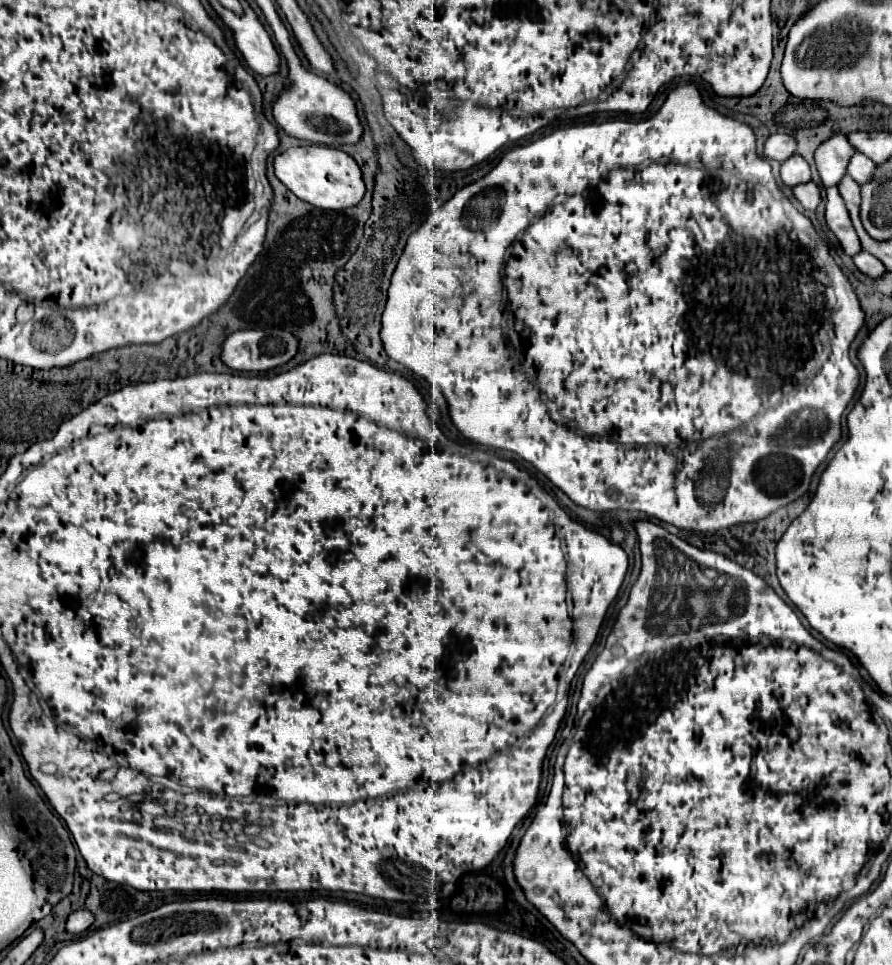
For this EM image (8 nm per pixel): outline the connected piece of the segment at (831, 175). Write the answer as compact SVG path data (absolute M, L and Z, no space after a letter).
M833 135L829 141L819 145L815 151L815 163L821 175L821 181L825 187L829 185L839 185L841 177L847 173L849 157L853 157L855 149L849 145L847 135Z

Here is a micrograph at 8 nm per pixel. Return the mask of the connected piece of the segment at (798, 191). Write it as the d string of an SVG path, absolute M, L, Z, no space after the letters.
M809 181L809 183L801 183L797 187L793 187L793 195L799 199L799 203L809 209L815 211L817 205L821 203L821 189L817 187L817 183Z

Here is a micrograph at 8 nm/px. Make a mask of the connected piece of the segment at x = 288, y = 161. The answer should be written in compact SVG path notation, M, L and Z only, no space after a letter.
M323 145L291 147L285 153L277 155L273 165L275 165L275 175L289 191L293 191L299 199L319 209L341 211L357 205L365 195L365 181L359 165L355 163L353 157L349 157L341 149L331 149Z

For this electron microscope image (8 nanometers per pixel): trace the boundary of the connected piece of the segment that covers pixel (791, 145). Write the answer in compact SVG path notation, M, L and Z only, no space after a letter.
M787 133L771 135L767 139L765 151L763 151L763 155L767 159L775 159L775 161L787 161L795 153L797 153L797 141L793 135L787 135Z

